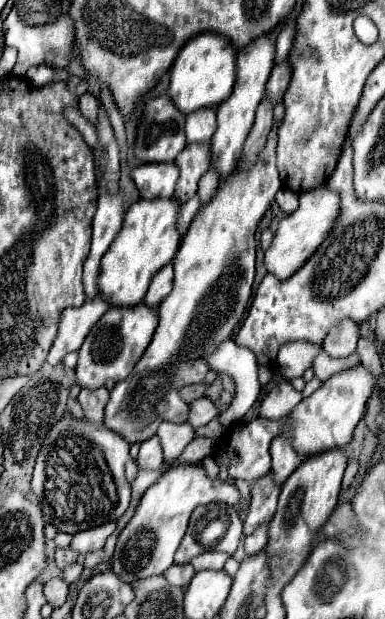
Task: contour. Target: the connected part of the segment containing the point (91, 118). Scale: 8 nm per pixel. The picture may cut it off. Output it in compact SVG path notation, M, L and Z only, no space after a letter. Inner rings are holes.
M85 93L79 99L79 111L87 119L87 123L91 123L91 125L97 123L97 109L99 109L99 101L91 93Z

